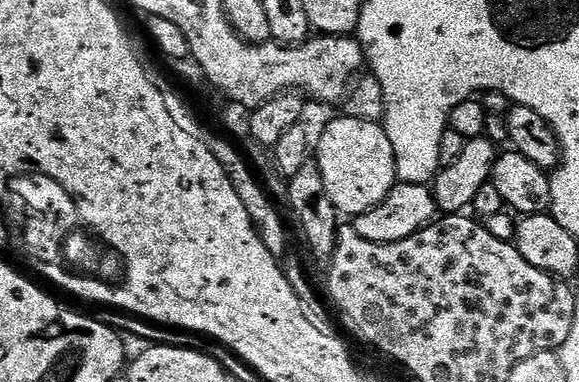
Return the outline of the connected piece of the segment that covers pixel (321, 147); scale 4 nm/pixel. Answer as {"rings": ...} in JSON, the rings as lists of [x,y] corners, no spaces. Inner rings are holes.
{"rings":[[[338,117],[317,138],[317,161],[329,200],[333,200],[340,215],[354,216],[384,202],[387,193],[397,184],[393,144],[389,144],[389,136],[380,123]]]}

